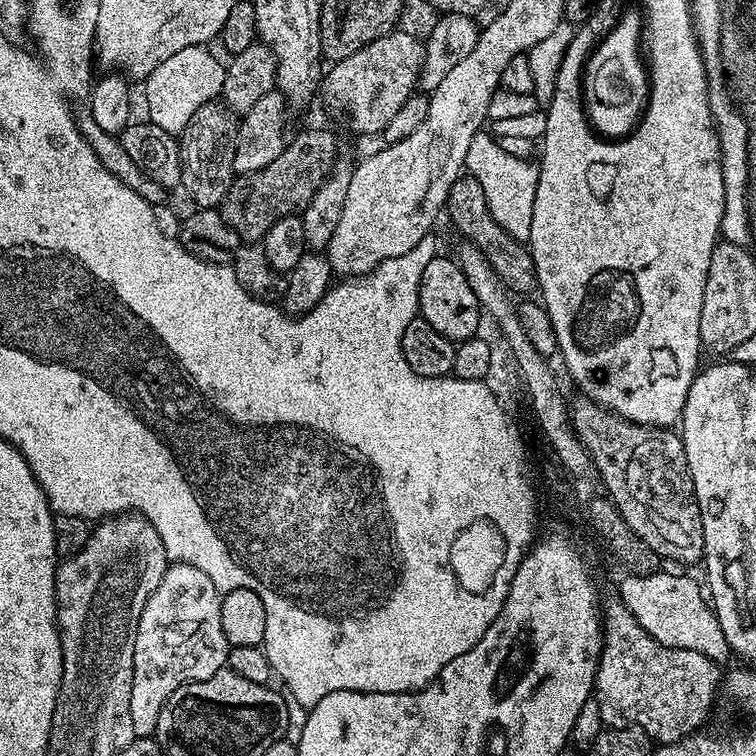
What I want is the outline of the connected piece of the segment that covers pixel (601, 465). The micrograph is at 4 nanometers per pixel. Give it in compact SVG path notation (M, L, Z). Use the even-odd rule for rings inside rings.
M580 394L577 397L570 404L573 430L589 452L591 467L604 483L603 491L616 505L622 518L626 518L630 530L634 530L634 534L638 534L638 538L642 538L642 542L646 542L646 546L650 546L650 550L654 550L661 558L677 559L687 566L699 565L704 559L702 518L696 491L688 473L686 450L679 435L672 428L656 428L652 424L630 422L617 412L594 403L589 396Z

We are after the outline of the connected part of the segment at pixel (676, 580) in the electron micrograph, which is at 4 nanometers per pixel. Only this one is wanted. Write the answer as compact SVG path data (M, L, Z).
M662 571L642 576L628 574L623 577L618 596L634 614L639 625L667 648L695 650L706 654L716 663L725 663L724 660L728 656L731 657L731 648L726 642L726 636L711 603L701 585L699 588L691 576L671 576Z

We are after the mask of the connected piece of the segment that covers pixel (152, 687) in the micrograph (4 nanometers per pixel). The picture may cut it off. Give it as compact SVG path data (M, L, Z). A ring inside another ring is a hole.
M179 562L169 563L166 574L158 586L158 590L154 590L154 594L150 594L150 598L140 615L138 630L134 638L134 678L132 679L132 689L130 690L130 722L134 722L134 734L137 738L148 738L155 733L158 726L158 714L162 714L162 706L168 701L170 694L174 694L174 690L178 690L184 684L193 684L199 680L210 678L214 674L218 674L220 669L227 665L230 645L226 634L222 630L221 597L222 593L214 586L214 582L210 582L210 574L202 574L202 570L198 570L198 566L190 566L189 564Z

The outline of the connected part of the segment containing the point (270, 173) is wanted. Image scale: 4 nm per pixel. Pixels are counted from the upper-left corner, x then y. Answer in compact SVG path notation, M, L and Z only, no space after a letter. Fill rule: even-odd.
M308 128L285 143L282 154L270 162L262 170L251 176L237 176L232 181L226 198L222 201L219 211L226 222L240 235L241 241L263 241L266 230L274 226L280 218L303 213L310 198L322 186L324 179L336 165L336 136L328 128Z

